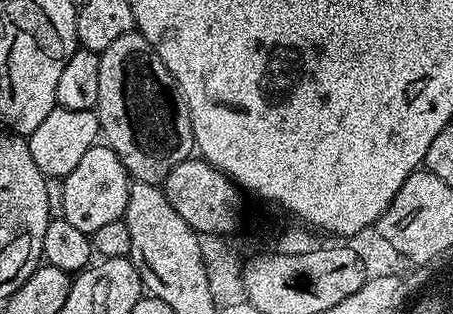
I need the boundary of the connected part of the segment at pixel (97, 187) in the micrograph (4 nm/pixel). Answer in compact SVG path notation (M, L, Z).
M95 145L84 153L84 158L61 180L62 207L61 218L68 221L68 225L76 225L86 236L100 229L103 225L123 218L125 205L128 203L129 189L132 180L126 173L126 167L120 157L108 145Z

